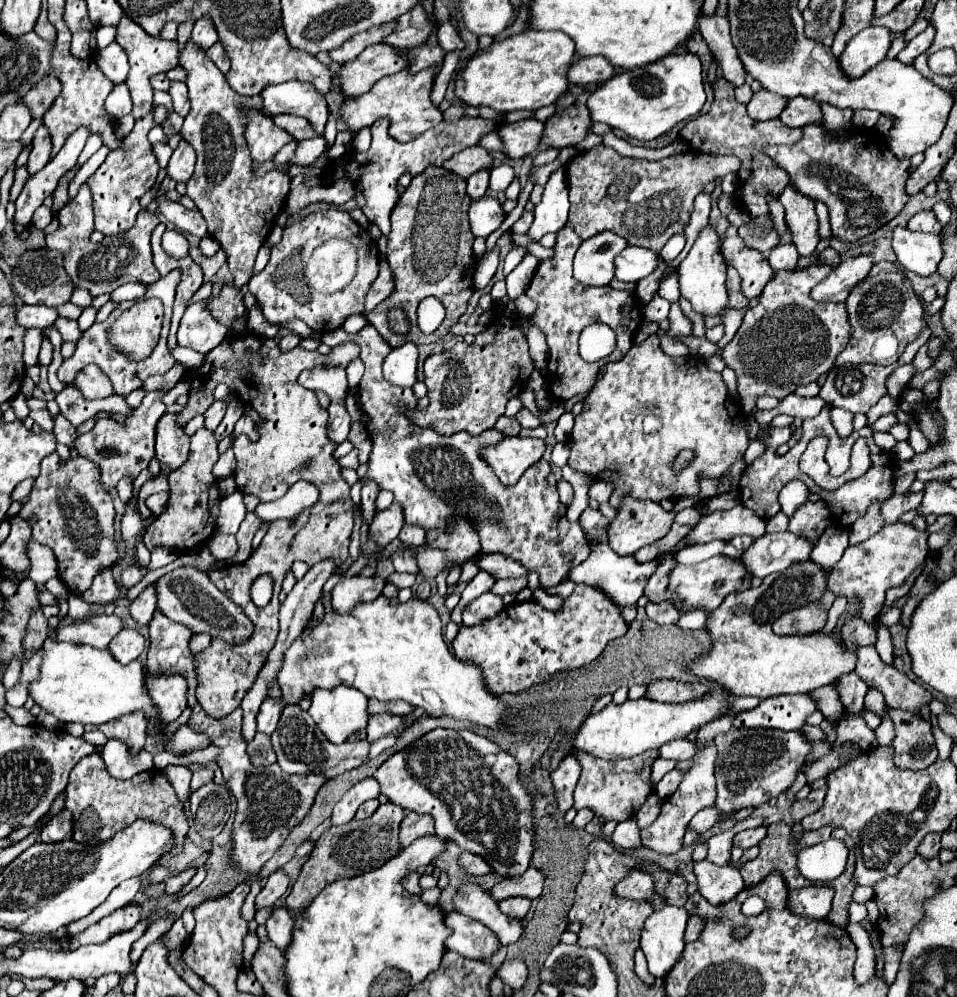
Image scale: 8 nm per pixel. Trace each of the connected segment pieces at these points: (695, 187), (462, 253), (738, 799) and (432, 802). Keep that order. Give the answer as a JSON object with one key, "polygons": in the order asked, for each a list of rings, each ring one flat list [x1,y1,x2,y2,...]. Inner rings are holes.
{"polygons":[[[600,144,592,150,578,152,566,166,570,190,568,226,572,226,582,240,608,230,626,238,630,246,660,252,670,236,684,232,694,208,694,198,702,188,714,182,714,178,738,170,740,160,732,156,688,152,652,162,622,156]],[[430,166,422,174,412,178,410,186,392,210,392,232,388,234,388,264,394,272,396,288,386,302,376,306,366,316,368,324,372,324,380,332,388,346,396,348,404,342,414,342,416,346,436,342,444,338,450,326,456,324,458,318,466,312,470,296,474,292,472,278,476,266,476,258,472,252,474,234,470,232,468,224,468,204,470,198,466,194,466,180,448,170],[428,296,434,296,444,304,446,318,436,332,426,336,416,324,416,308],[392,306,404,308,410,318,412,328,406,336,388,330,386,314]],[[728,730,716,736,716,806,722,810,722,820,730,818,732,810,756,808,772,798,778,798,796,780,798,768,804,766,810,754,810,744,800,732,782,730]],[[436,728,416,740,412,746,388,758,374,774,394,804,416,814,430,814,434,818,436,834,444,840,456,842,462,850,482,856,494,876,520,876,530,866,534,854,534,796,522,786,518,778,518,762,488,738,476,736,470,730]]]}

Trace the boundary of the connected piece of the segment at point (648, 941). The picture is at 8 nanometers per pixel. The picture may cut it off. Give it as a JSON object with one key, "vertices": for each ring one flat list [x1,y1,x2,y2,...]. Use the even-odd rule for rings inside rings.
{"vertices":[[676,906,654,910,642,926,640,948,645,954,648,970,656,978,664,978,684,950,684,930,688,912]]}

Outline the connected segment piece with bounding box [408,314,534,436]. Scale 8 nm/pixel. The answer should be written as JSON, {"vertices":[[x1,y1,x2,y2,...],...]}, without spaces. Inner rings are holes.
{"vertices":[[496,314,492,326,476,336,472,346,458,342,442,354,428,356,424,362,424,382,428,388,430,404,420,412,410,412,408,420,416,426,432,426,438,434,468,432,472,436,494,428,496,420,504,414,510,398,526,390,534,366,528,354,528,342,520,332,516,320],[524,364,524,378,522,378]]}

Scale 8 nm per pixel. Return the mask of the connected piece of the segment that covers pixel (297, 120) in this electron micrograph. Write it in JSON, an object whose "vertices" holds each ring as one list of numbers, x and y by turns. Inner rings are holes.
{"vertices":[[278,114,278,116,272,116,274,124,284,128,288,134,292,134,296,140,306,140,306,138,314,138,316,132,312,130,312,126,300,118,300,116,292,116,292,114]]}

